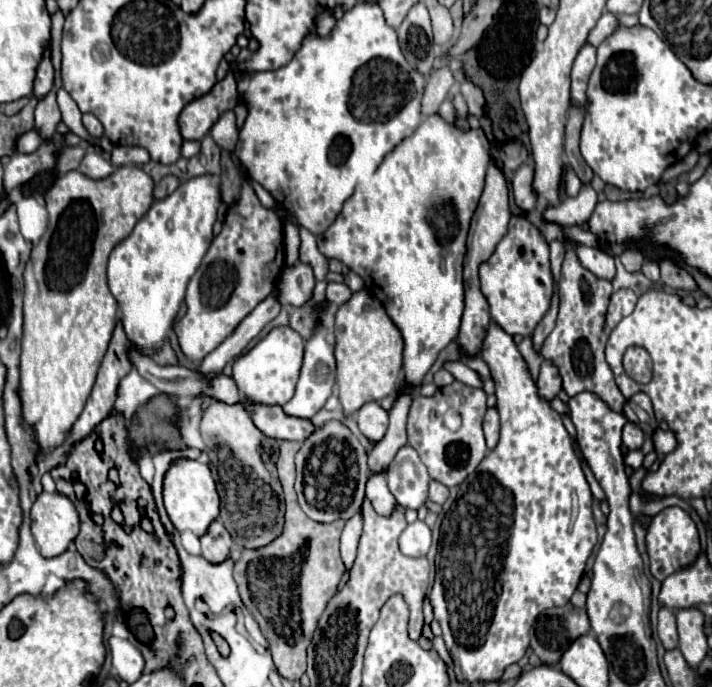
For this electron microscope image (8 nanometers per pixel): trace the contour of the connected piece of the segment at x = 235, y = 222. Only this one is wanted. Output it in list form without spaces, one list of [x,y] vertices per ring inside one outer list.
[[[244,181],[238,203],[228,209],[222,231],[214,237],[204,261],[188,283],[188,311],[174,325],[180,349],[186,359],[200,363],[210,351],[214,351],[238,327],[238,323],[274,291],[282,269],[282,219],[272,209],[262,207],[250,183]]]

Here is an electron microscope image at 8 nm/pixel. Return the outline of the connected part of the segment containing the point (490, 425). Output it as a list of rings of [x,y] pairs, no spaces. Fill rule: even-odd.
[[[496,407],[486,411],[486,417],[484,417],[484,435],[486,435],[488,449],[492,449],[498,443],[498,411],[496,411]]]

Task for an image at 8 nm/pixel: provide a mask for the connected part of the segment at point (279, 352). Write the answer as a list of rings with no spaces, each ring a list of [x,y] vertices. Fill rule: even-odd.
[[[274,327],[264,339],[260,339],[248,353],[240,355],[232,367],[232,379],[240,393],[252,405],[286,405],[296,389],[296,381],[302,367],[302,337],[290,327]]]

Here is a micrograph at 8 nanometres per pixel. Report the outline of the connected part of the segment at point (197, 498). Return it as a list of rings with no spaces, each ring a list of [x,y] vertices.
[[[190,459],[176,461],[164,477],[164,507],[178,531],[192,531],[196,537],[208,533],[208,525],[220,515],[220,497],[208,465]]]

